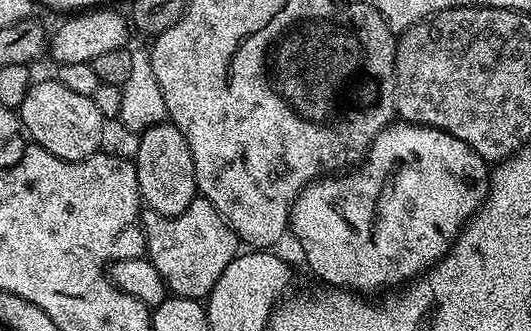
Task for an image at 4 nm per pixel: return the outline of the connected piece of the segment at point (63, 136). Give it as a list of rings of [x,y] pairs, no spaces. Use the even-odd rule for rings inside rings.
[[[56,78],[42,80],[39,84],[38,81],[31,83],[28,94],[24,94],[24,102],[16,111],[24,132],[34,139],[31,141],[37,147],[48,150],[48,154],[56,154],[56,158],[87,160],[103,147],[104,117],[94,98],[75,94]]]

